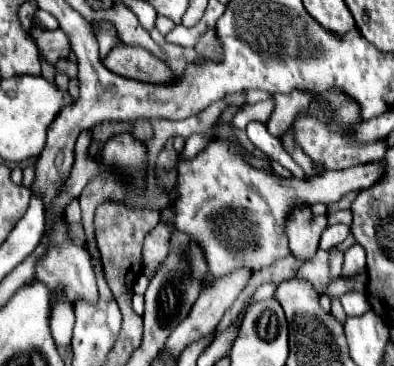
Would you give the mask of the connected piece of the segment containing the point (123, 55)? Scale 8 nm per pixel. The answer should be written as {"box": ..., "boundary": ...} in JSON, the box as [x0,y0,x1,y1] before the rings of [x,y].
{"box":[104,47,178,85],"boundary":[[[114,47],[104,59],[104,67],[116,75],[152,85],[168,85],[178,79],[178,75],[170,67],[166,67],[160,59],[156,59],[142,47]]]}

